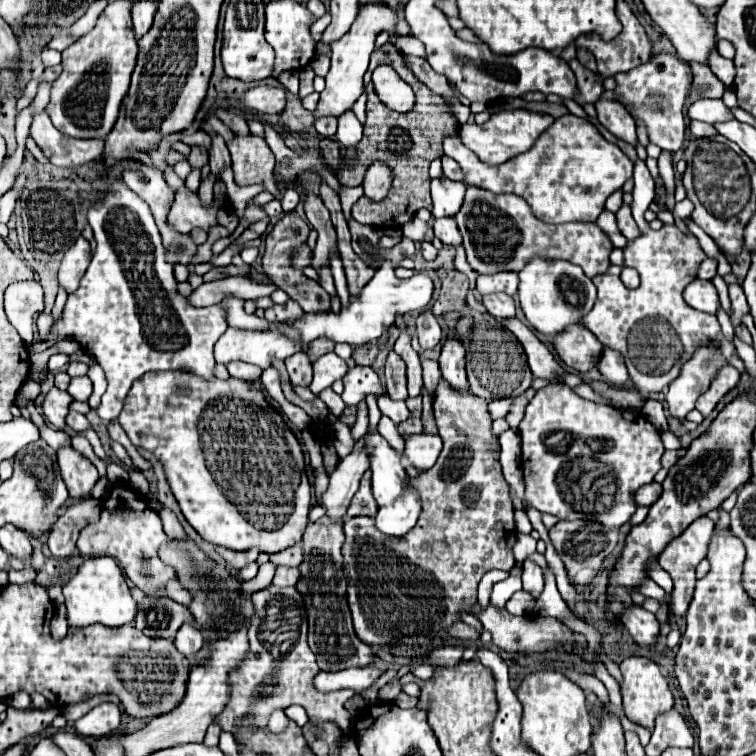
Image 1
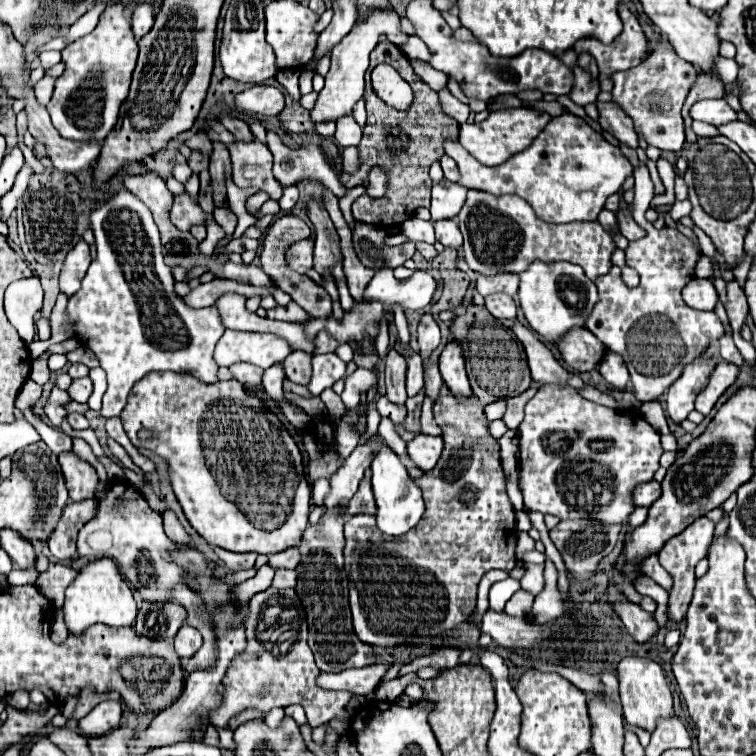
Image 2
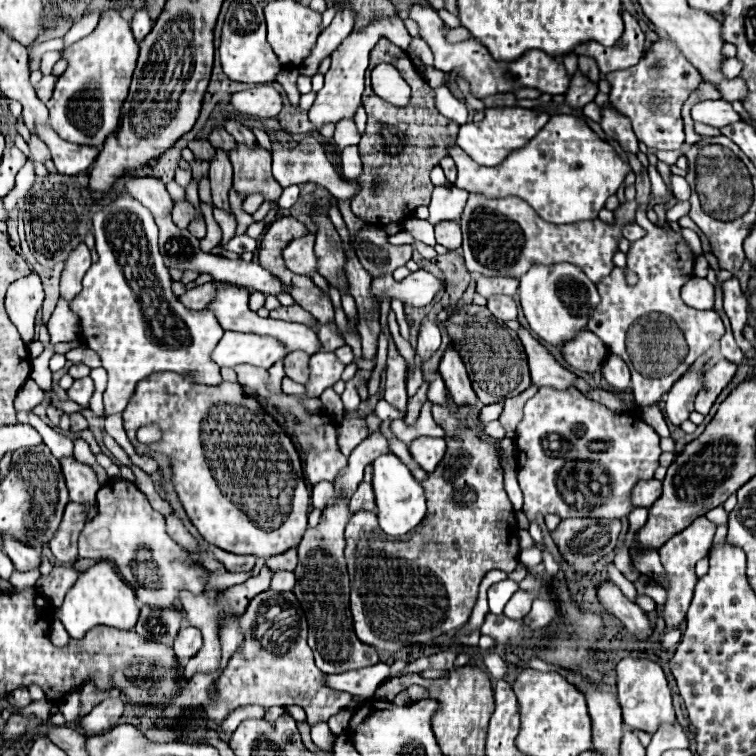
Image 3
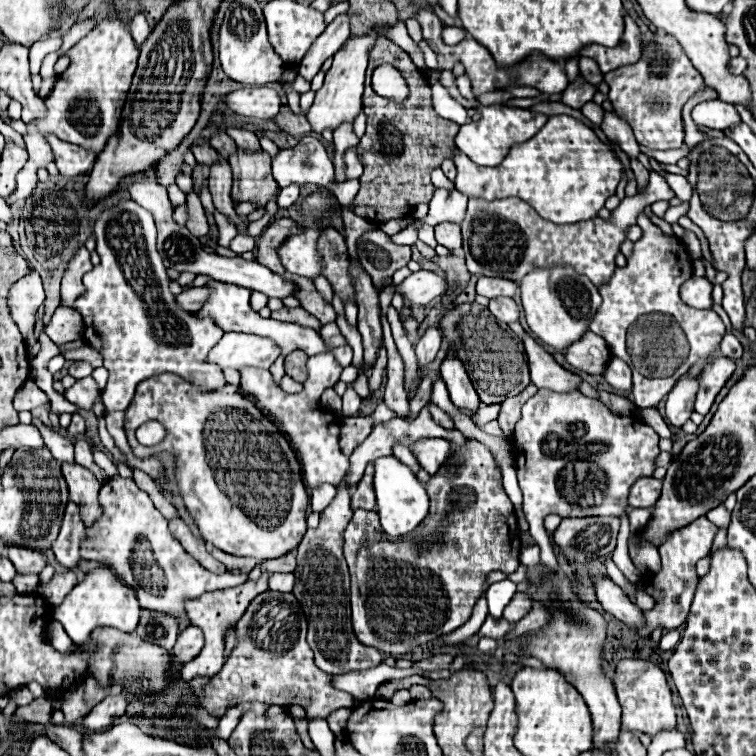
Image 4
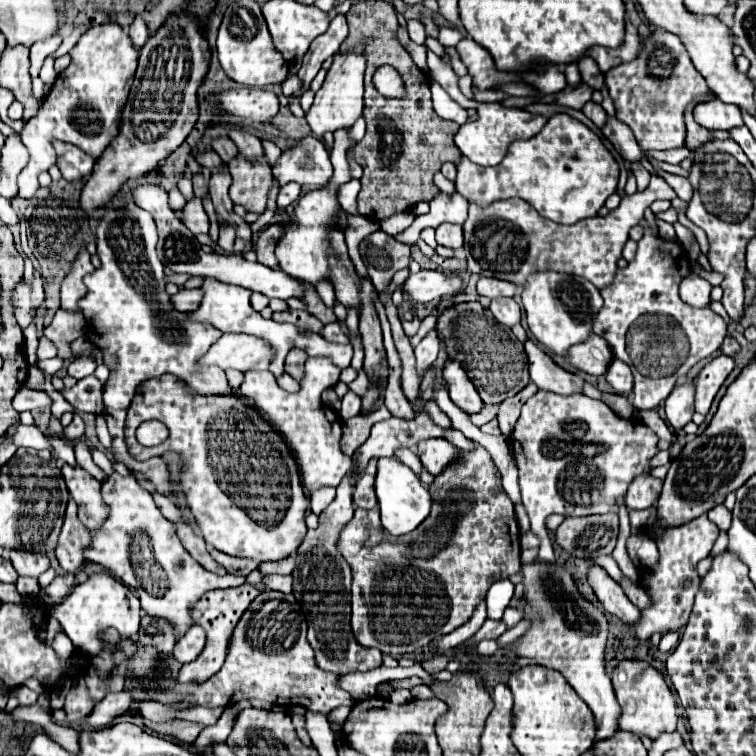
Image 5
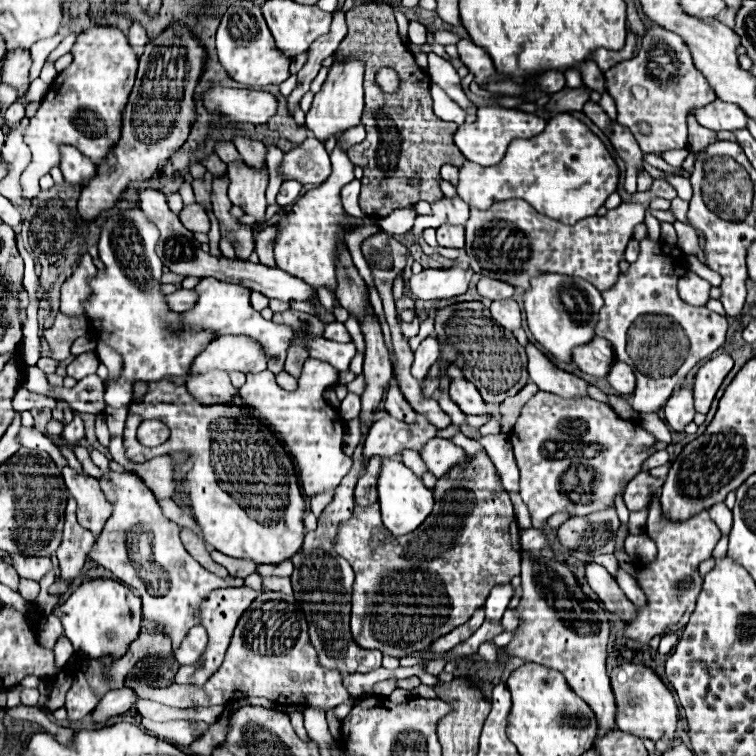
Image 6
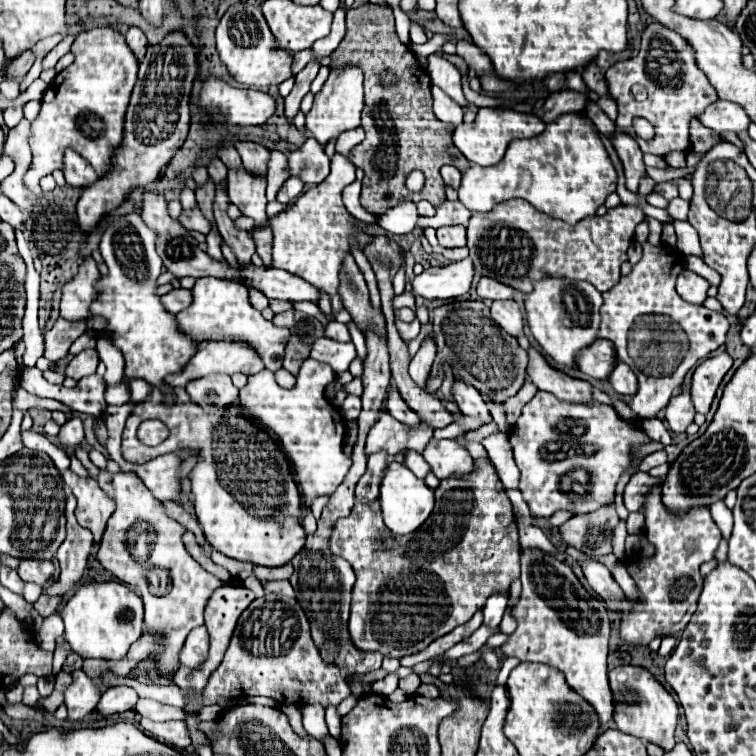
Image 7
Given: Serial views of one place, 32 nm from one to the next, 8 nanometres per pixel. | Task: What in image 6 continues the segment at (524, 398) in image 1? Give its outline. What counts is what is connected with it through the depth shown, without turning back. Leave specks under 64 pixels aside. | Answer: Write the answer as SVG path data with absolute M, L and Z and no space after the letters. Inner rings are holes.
M529 382L516 396L508 397L500 404L502 433L510 434L511 431L509 430L511 430L516 423L522 407L528 402L528 398L534 396L538 391L538 387L534 383Z

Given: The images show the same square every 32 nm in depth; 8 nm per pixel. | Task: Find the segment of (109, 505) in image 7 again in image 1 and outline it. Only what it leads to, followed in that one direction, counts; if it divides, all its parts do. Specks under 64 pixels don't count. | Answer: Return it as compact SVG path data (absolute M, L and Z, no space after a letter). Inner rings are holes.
M60 448L58 450L58 464L62 478L68 486L68 492L72 498L82 498L92 492L92 486L98 480L98 470L96 466L84 458L80 452L70 448Z

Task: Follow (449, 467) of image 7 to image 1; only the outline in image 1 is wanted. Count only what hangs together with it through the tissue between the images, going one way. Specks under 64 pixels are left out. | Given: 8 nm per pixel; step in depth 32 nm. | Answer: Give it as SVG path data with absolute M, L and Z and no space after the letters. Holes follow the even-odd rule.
M410 434L404 440L404 456L418 470L428 470L436 464L436 458L442 450L442 440L438 434Z

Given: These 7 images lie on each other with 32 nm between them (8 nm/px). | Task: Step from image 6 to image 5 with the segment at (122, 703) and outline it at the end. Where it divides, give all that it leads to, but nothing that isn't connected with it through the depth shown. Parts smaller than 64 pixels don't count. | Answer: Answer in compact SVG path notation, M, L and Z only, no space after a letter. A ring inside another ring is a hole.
M122 690L118 694L108 694L88 714L88 718L86 718L88 726L92 730L102 730L104 726L108 726L112 722L112 718L126 714L130 702L132 702L132 692L128 692L128 690Z

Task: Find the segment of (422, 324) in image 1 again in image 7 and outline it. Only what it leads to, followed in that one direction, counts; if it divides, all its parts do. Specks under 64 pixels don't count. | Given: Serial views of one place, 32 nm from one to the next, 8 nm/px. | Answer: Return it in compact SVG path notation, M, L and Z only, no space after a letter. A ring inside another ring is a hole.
M434 338L424 340L420 350L416 352L416 356L410 362L410 376L416 378L420 388L424 388L424 384L428 380L428 374L430 374L434 358L436 358L436 342L434 342Z

